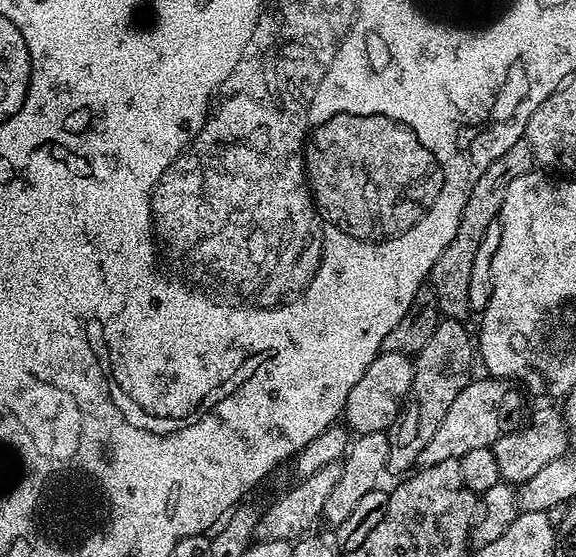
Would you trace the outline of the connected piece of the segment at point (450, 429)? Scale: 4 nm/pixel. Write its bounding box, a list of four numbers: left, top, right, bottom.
[418,379,504,465]

